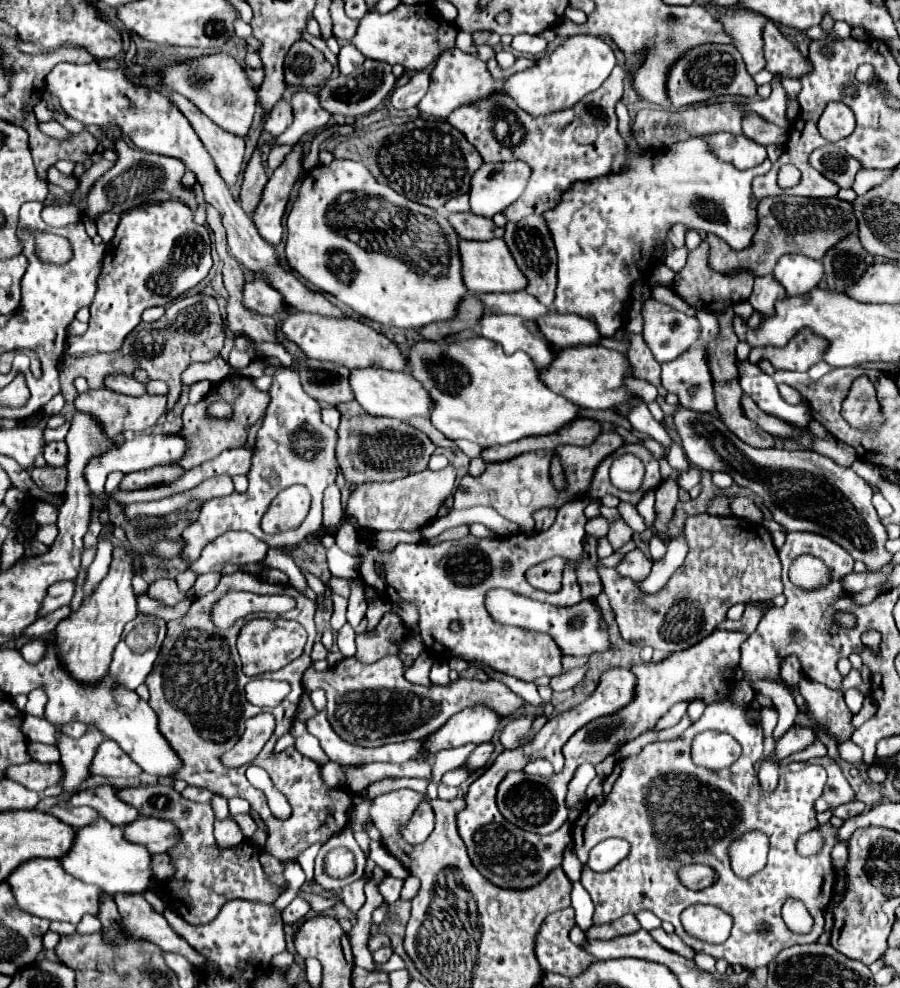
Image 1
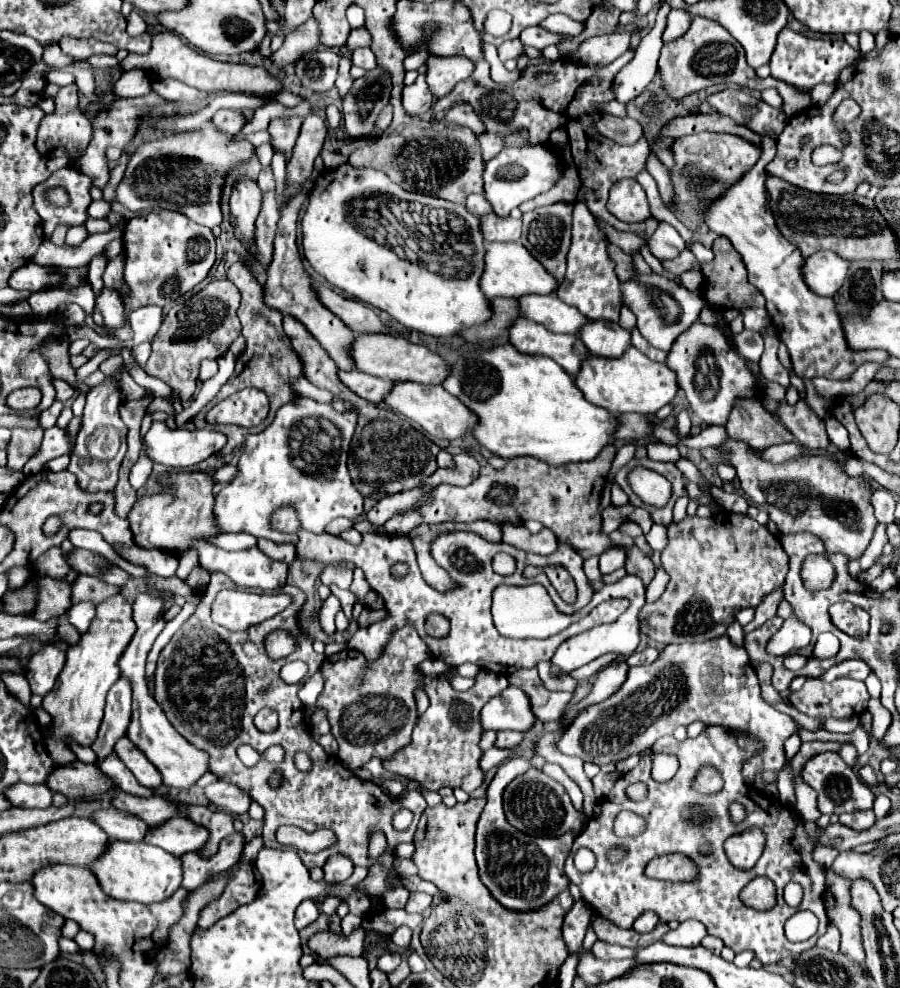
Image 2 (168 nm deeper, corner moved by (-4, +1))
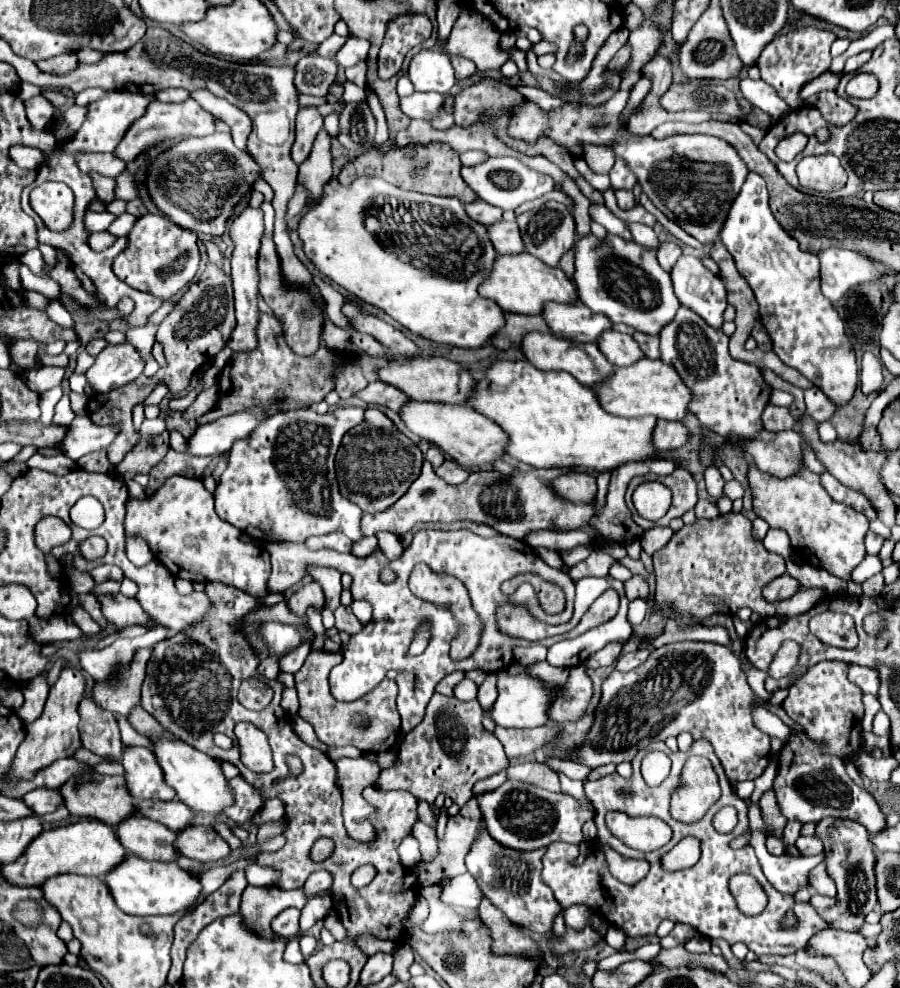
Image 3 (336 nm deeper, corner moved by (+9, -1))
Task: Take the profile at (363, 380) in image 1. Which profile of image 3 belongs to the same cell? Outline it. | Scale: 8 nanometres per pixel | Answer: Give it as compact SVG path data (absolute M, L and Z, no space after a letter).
M408 402L400 410L400 416L408 426L408 430L428 440L430 444L436 444L442 452L446 452L450 458L460 462L460 466L466 470L478 466L480 468L490 466L506 454L508 434L494 420L486 418L484 414L476 412L470 406L440 406L430 402Z

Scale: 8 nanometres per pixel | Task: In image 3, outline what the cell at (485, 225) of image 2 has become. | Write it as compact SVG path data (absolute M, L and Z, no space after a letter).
M500 220L492 226L488 226L492 244L496 246L498 254L520 254L524 252L524 242L520 236L520 228L516 222Z

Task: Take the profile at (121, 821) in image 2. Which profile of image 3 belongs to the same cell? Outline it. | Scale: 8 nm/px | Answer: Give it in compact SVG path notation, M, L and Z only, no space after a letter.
M146 816L128 818L128 822L116 826L116 832L120 834L120 842L128 846L130 854L138 858L162 862L176 862L180 858L178 850L174 848L176 832Z

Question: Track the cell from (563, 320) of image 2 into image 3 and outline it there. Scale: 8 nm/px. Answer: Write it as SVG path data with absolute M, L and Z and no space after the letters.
M548 302L544 306L542 314L552 326L552 332L556 336L564 338L576 338L576 342L598 342L598 338L606 332L612 330L612 322L606 314L594 314L588 310L584 304L558 304L558 302Z

